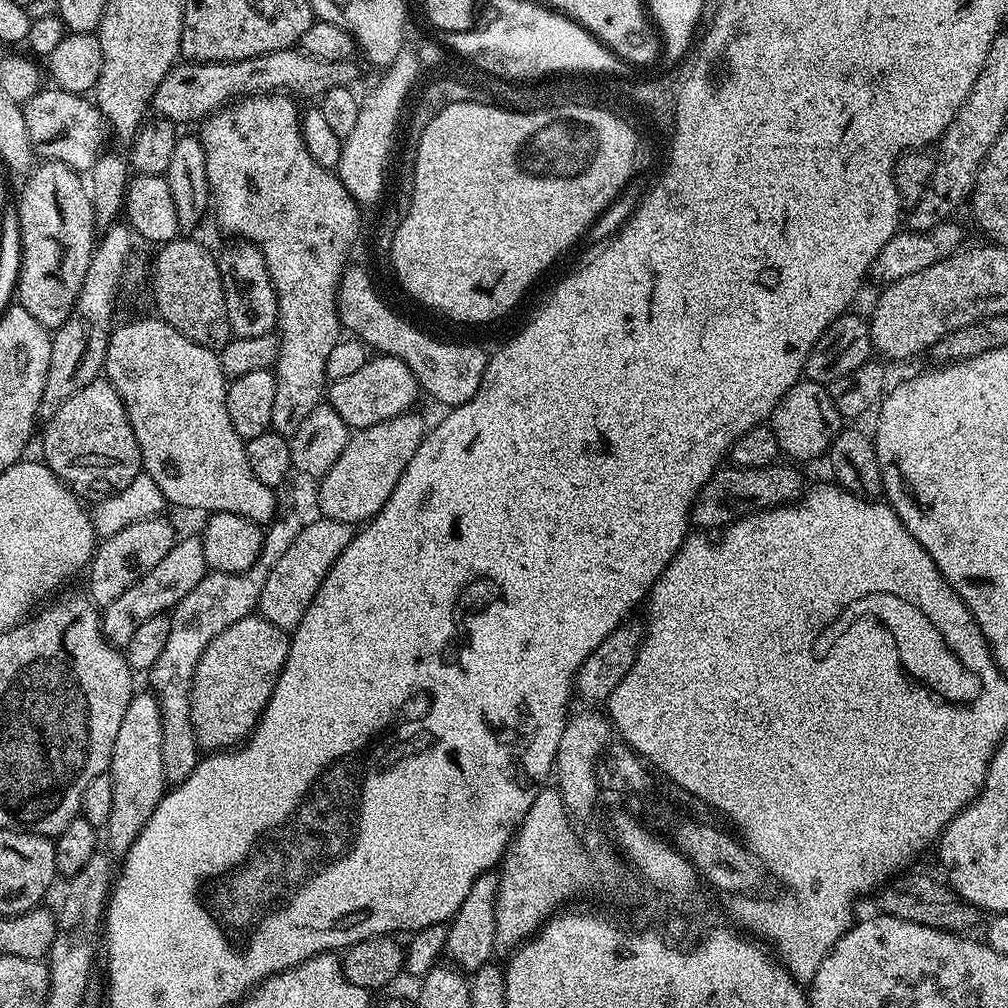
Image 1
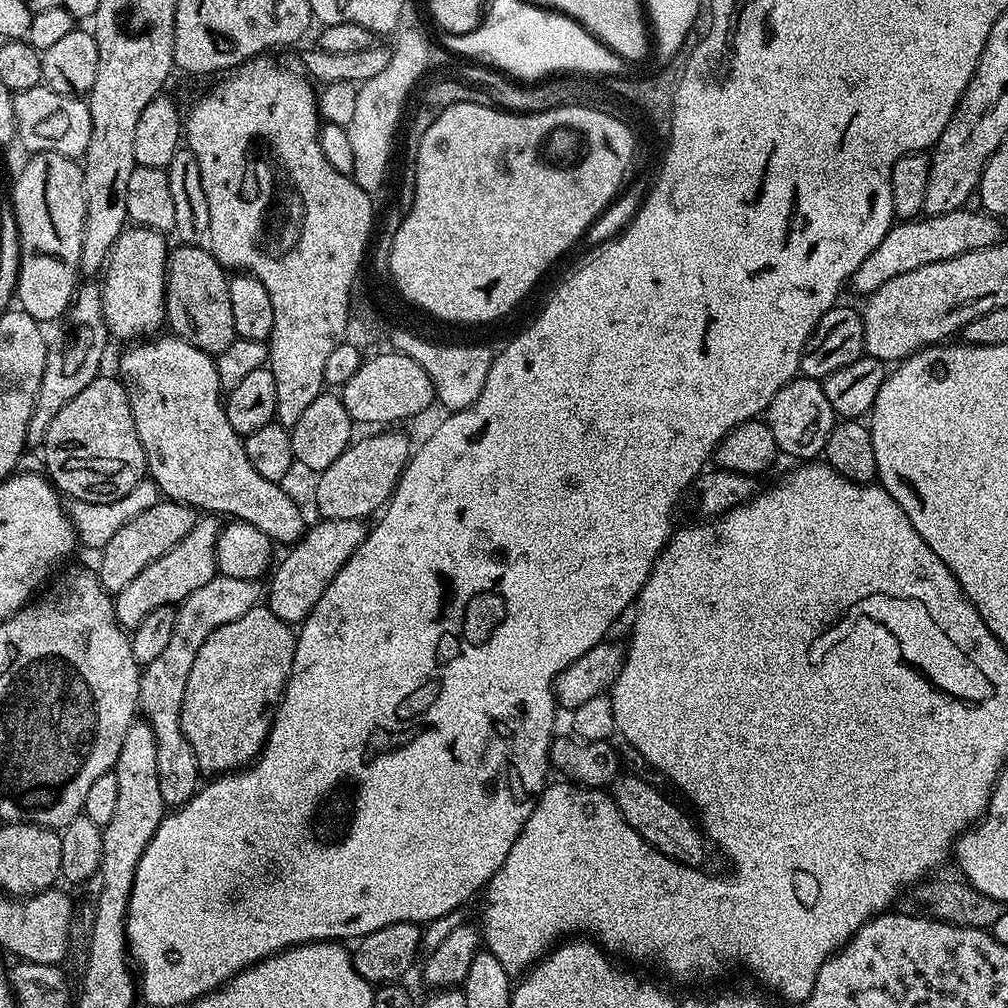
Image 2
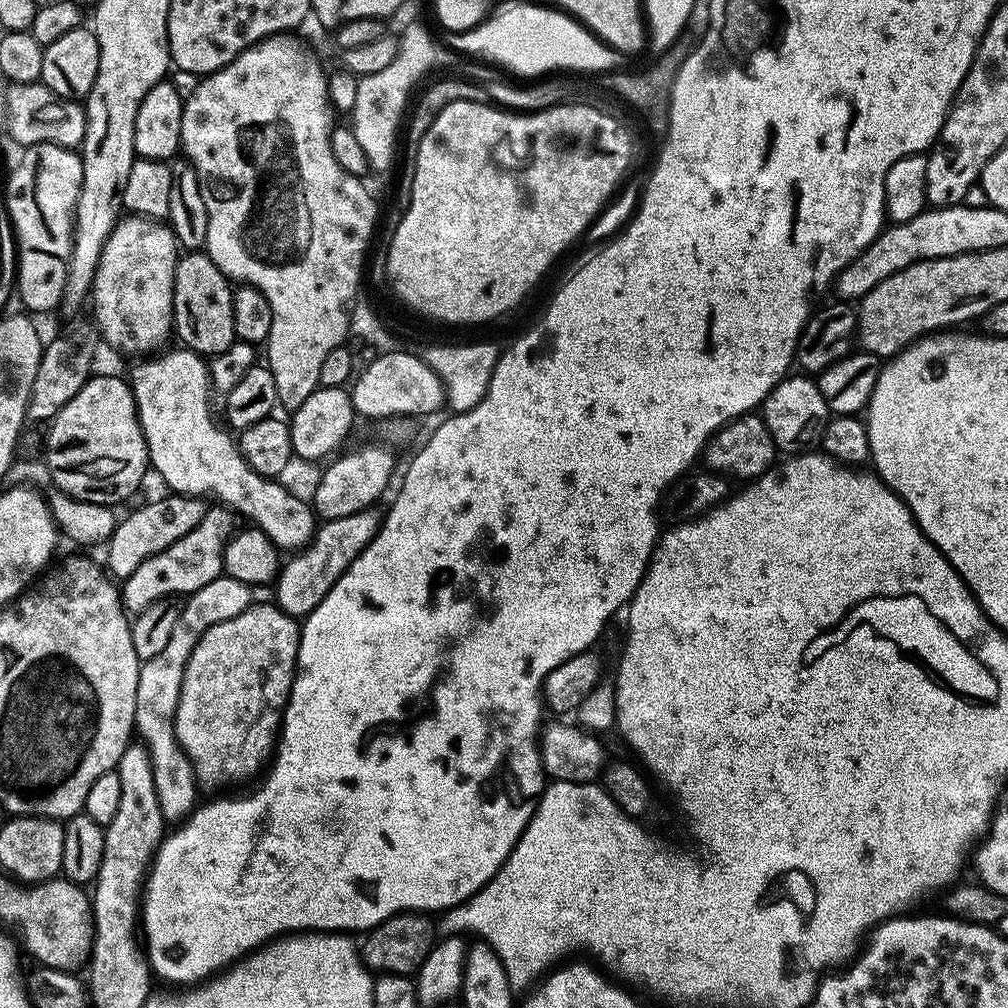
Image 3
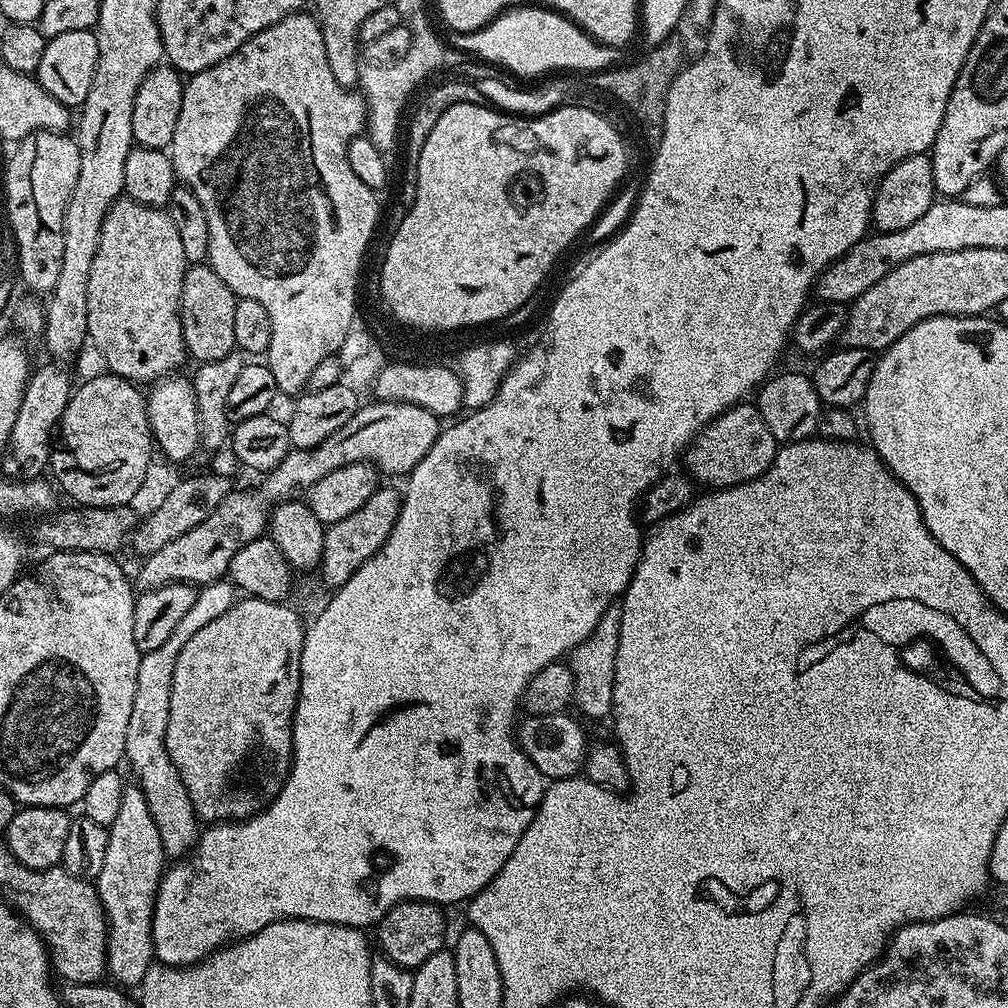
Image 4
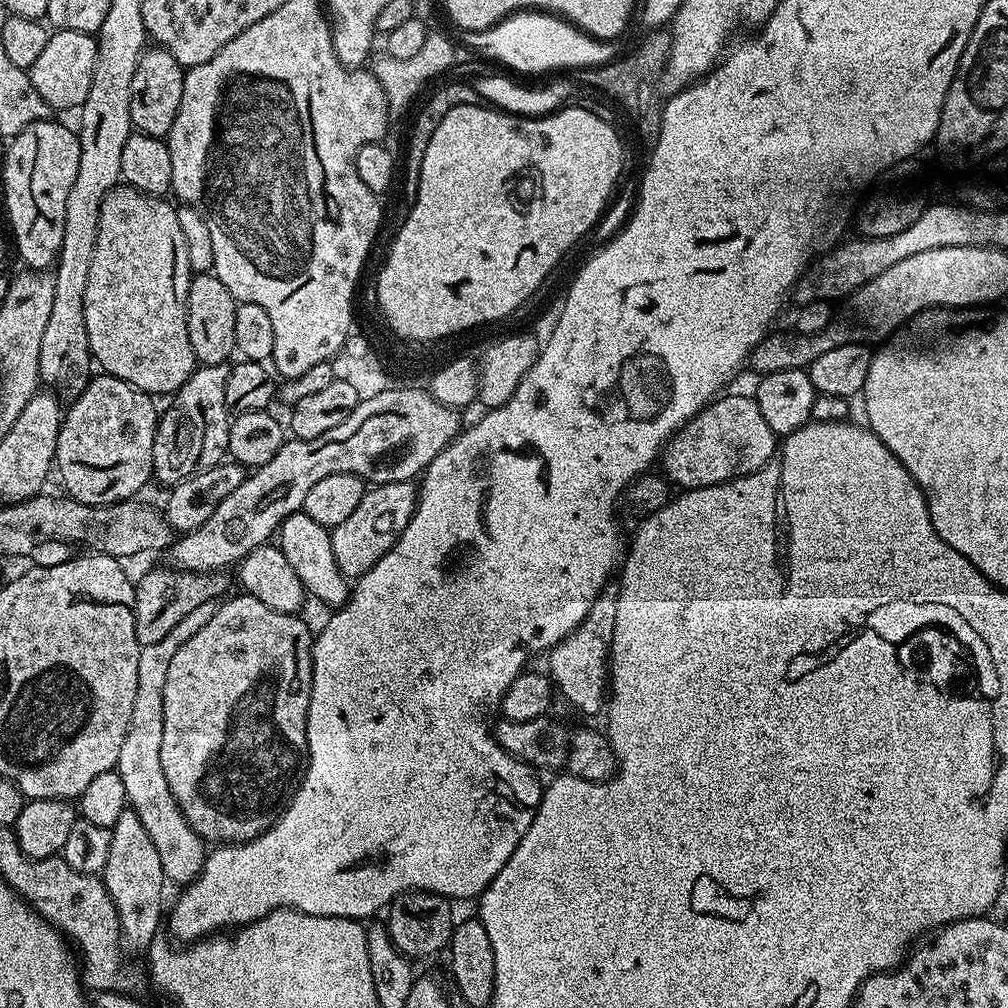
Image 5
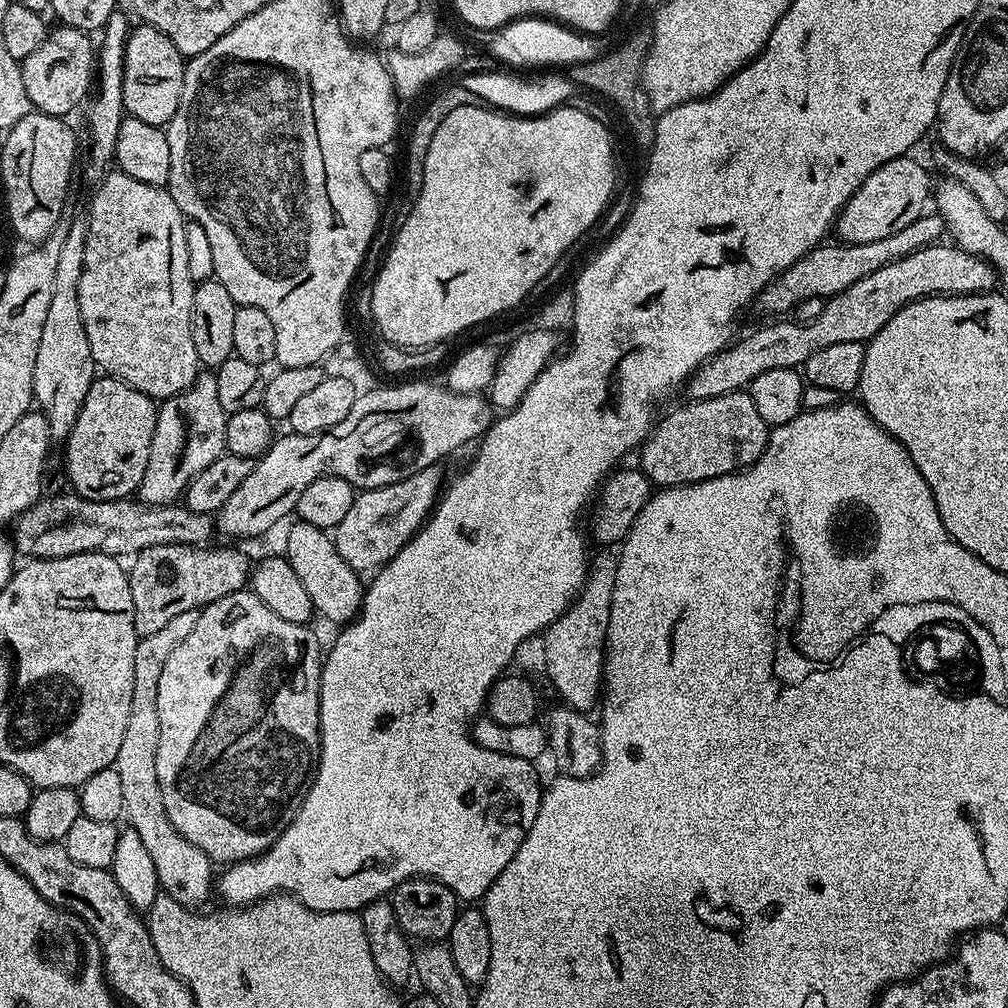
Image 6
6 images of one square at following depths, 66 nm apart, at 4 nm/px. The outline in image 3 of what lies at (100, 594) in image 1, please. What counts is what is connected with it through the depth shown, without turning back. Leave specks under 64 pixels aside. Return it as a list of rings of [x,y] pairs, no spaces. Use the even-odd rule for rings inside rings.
[[[167,494],[161,500],[152,500],[141,508],[136,508],[128,517],[121,519],[112,531],[112,536],[106,542],[108,548],[108,564],[106,568],[113,577],[123,578],[134,574],[146,558],[166,550],[178,538],[190,534],[198,522],[207,514],[209,505],[199,496],[181,496],[179,494]]]

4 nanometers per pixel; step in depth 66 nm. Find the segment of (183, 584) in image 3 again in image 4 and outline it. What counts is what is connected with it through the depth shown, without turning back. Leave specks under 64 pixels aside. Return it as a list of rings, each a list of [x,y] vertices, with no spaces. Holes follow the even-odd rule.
[[[376,400],[371,403],[365,408],[364,405],[357,407],[350,422],[346,422],[346,426],[342,426],[334,434],[330,434],[330,438],[326,438],[326,442],[313,448],[293,448],[286,454],[286,458],[282,458],[282,462],[278,462],[278,466],[273,472],[267,473],[261,479],[264,481],[253,492],[239,492],[239,490],[229,492],[228,497],[218,506],[218,510],[214,510],[214,514],[210,514],[210,518],[206,518],[206,522],[198,522],[198,526],[194,526],[194,530],[186,530],[186,534],[166,542],[166,546],[162,546],[162,550],[154,550],[150,555],[143,557],[141,564],[144,565],[140,568],[140,577],[135,577],[135,587],[147,590],[161,588],[167,584],[203,586],[212,584],[215,580],[225,579],[228,576],[228,567],[234,554],[238,554],[238,550],[242,550],[242,546],[246,546],[246,542],[254,542],[265,535],[270,524],[272,510],[277,504],[307,493],[309,488],[313,488],[322,478],[326,478],[326,474],[330,474],[342,466],[371,464],[377,473],[384,475],[385,472],[388,476],[407,477],[408,473],[414,470],[414,466],[418,466],[418,462],[422,462],[422,458],[426,458],[430,446],[434,446],[434,442],[440,437],[441,417],[434,415],[430,410],[422,410],[422,406],[414,406],[406,402]]]

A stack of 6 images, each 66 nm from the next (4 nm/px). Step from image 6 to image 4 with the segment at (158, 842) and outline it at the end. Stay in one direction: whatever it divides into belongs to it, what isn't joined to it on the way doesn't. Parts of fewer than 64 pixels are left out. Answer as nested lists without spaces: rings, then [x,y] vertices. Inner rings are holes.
[[[227,579],[215,580],[212,584],[203,585],[196,593],[194,606],[190,606],[190,611],[183,616],[182,622],[178,622],[178,626],[174,626],[170,638],[166,638],[166,642],[162,642],[162,646],[158,646],[158,650],[150,650],[140,657],[138,686],[134,690],[134,710],[130,710],[130,726],[126,726],[124,754],[126,764],[132,767],[133,774],[137,776],[133,777],[138,781],[142,794],[146,794],[146,806],[150,806],[150,815],[154,817],[154,826],[158,826],[158,838],[162,838],[164,854],[168,858],[187,857],[184,855],[191,848],[193,851],[198,844],[198,827],[196,828],[198,817],[196,811],[192,809],[190,794],[166,750],[164,741],[166,726],[170,722],[170,688],[174,682],[174,662],[178,662],[178,654],[182,650],[182,646],[186,646],[186,642],[190,642],[190,638],[194,638],[194,634],[198,634],[198,630],[202,630],[202,626],[206,626],[206,622],[214,622],[214,618],[226,614],[226,610],[230,610],[230,606],[236,603],[237,599],[237,589]]]

